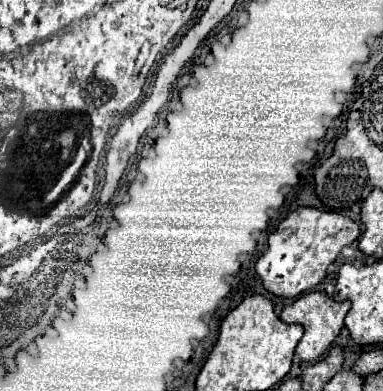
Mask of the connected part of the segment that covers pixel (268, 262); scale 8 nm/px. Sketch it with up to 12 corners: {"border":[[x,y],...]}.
{"border":[[298,206],[270,234],[256,272],[296,298],[326,278],[360,226]]}

